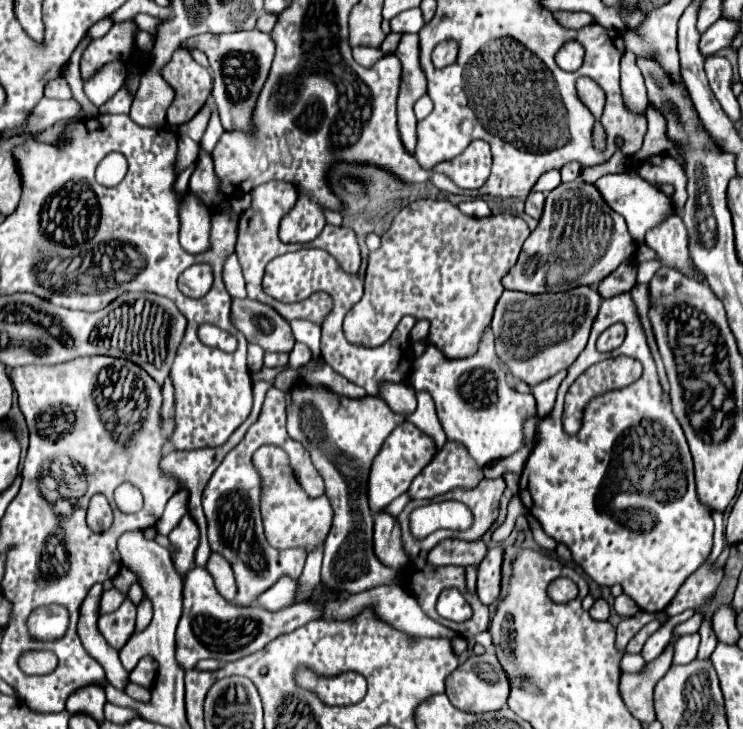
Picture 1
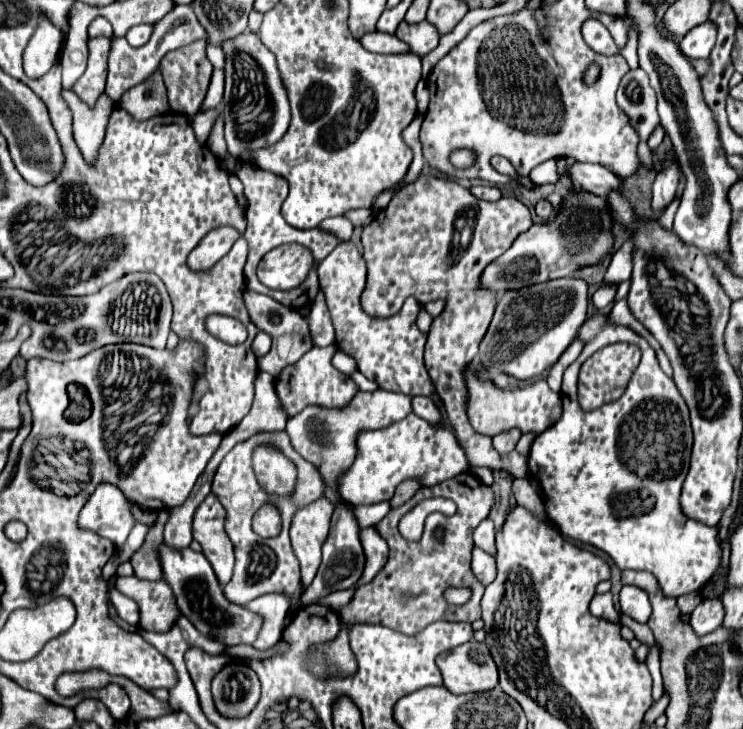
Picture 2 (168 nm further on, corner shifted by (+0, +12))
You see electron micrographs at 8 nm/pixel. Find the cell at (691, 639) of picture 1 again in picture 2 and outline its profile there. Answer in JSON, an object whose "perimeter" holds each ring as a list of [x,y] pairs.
{"perimeter":[[[704,600],[700,606],[690,614],[690,626],[696,634],[708,634],[720,626],[720,620],[724,616],[722,602],[720,600]]]}

